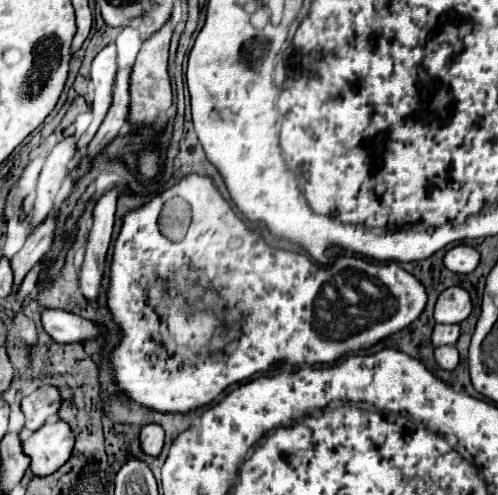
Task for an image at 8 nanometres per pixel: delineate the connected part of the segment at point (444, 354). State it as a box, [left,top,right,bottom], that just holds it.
[434,346,458,370]

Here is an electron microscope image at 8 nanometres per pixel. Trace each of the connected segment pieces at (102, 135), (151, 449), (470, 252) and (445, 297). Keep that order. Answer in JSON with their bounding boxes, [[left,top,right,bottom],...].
[[72,68,130,182],[140,424,166,456],[444,244,480,274],[434,286,472,324]]

